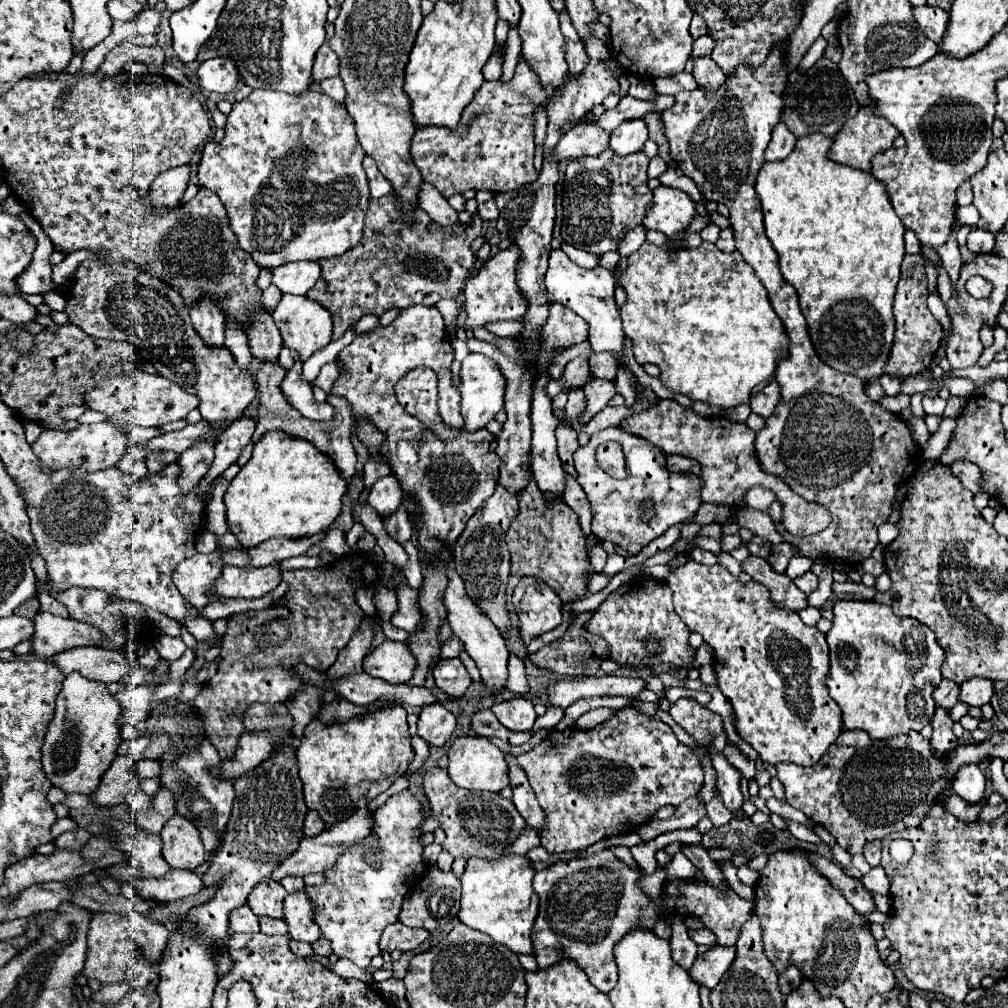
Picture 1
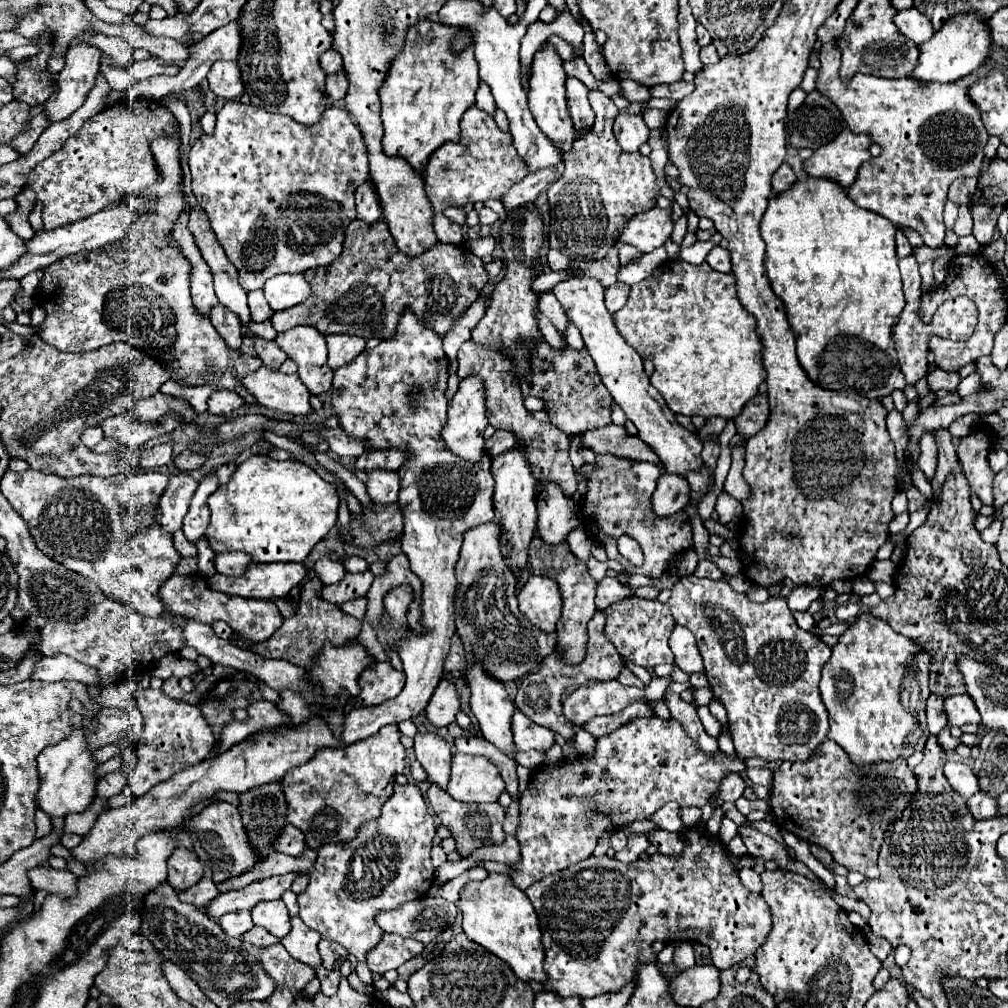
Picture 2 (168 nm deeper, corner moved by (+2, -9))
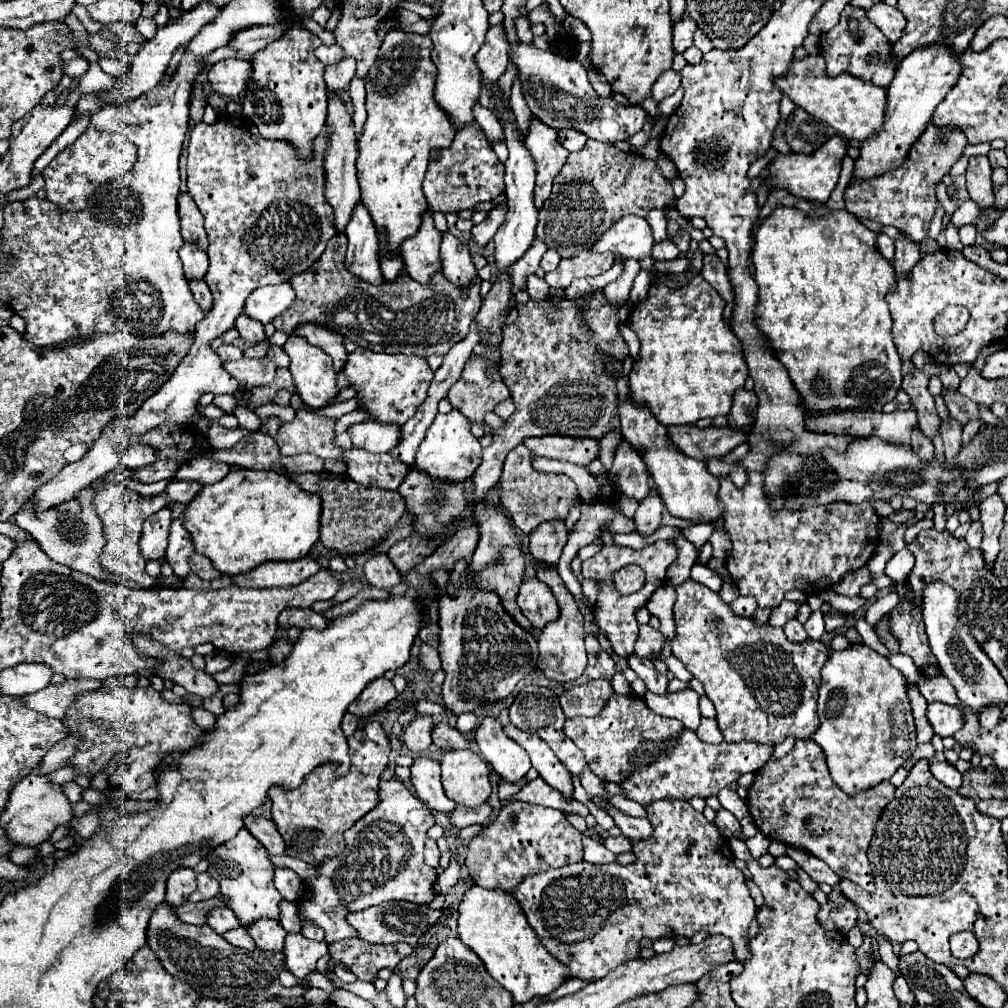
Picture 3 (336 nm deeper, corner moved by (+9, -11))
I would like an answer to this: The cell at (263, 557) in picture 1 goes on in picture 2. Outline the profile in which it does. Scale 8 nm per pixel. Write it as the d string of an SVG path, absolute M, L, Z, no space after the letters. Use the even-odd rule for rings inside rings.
M227 552L227 554L217 554L215 558L215 568L221 574L227 576L241 576L247 566L253 564L253 558L249 554L239 554L239 552Z

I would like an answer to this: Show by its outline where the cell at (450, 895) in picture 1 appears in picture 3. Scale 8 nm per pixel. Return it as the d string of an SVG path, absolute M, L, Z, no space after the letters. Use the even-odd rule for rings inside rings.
M384 902L380 906L370 906L360 912L350 912L346 916L348 924L356 928L358 938L370 944L392 944L406 942L410 946L418 944L418 938L440 918L442 910L430 910L428 906L412 904L412 902Z

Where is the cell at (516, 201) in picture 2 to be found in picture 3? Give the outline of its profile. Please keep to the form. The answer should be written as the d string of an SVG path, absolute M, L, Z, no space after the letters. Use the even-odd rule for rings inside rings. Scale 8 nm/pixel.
M498 204L490 214L488 214L488 218L482 222L482 224L476 224L472 230L470 230L470 242L472 244L476 244L476 246L486 246L490 240L492 240L492 236L496 234L496 230L500 228L500 224L502 224L502 220L504 220L504 216L506 216L506 210L508 210L508 206L506 204Z

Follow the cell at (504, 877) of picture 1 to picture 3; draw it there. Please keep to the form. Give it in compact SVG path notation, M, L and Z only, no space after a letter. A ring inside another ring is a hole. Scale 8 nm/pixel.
M472 886L460 904L458 932L458 938L482 960L488 974L512 994L514 1004L526 1004L536 996L548 996L570 978L568 968L552 958L540 944L536 932L522 914L522 908L508 892Z

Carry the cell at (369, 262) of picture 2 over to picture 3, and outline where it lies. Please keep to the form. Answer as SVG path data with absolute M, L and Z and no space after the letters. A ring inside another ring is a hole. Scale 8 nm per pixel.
M336 234L328 242L324 256L320 256L320 260L316 260L308 272L290 278L296 300L288 312L276 316L276 330L292 334L298 324L314 322L354 340L358 346L372 352L406 356L416 354L428 358L432 354L444 356L448 348L456 344L456 340L464 338L468 324L478 314L482 304L480 278L474 280L470 290L456 288L444 278L442 272L436 272L428 284L418 284L408 274L400 274L396 282L382 282L382 286L372 286L348 272L344 266L344 252L346 236ZM386 308L394 314L386 314Z

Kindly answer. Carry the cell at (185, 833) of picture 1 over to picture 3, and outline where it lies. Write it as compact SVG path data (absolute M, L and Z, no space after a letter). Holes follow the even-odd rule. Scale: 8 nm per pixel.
M178 868L168 878L166 902L176 908L176 906L184 904L194 890L196 890L196 874L194 874L194 870Z

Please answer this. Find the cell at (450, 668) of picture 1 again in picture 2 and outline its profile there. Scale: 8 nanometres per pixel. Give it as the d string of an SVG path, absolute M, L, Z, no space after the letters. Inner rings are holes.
M443 678L437 686L437 690L433 692L429 704L427 704L427 710L425 710L425 716L429 718L429 722L433 726L447 726L449 722L455 720L457 712L461 708L461 702L459 702L459 692L453 684L453 680L447 680Z

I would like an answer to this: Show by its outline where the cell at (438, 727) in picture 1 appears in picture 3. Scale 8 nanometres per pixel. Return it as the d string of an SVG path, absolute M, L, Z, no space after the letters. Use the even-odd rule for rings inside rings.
M416 758L412 770L412 784L418 794L418 798L434 812L450 814L456 808L456 802L452 802L442 788L440 782L440 764L430 758Z

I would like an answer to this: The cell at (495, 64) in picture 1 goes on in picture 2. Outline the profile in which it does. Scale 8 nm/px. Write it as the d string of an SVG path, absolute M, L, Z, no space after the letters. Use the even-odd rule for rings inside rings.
M481 82L479 90L477 90L475 104L477 104L481 110L485 110L487 114L493 114L493 110L495 110L495 100L491 98L491 88L489 88L485 82Z

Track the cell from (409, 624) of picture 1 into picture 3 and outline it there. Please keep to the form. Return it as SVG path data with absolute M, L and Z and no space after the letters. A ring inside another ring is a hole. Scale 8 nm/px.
M378 552L370 560L366 560L364 578L368 580L368 584L384 590L400 584L400 572L396 572L396 566L388 560L388 554L384 552Z

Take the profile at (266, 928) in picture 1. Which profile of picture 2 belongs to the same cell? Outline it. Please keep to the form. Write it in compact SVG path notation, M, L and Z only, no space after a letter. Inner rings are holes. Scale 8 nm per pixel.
M253 926L249 932L245 932L241 940L251 942L253 946L259 946L259 948L267 948L267 946L273 946L273 944L279 942L279 938L275 938L271 932L267 932L267 930L259 928L259 926Z

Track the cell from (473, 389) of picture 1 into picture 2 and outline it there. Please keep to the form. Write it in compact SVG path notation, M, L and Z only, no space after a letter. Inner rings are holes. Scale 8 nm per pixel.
M473 374L471 378L463 378L459 382L459 390L449 404L449 420L443 428L443 440L447 442L447 448L451 452L455 452L457 456L461 456L463 460L469 460L469 462L477 462L483 456L483 444L485 444L483 432L489 426L485 398L487 396L483 394L483 380Z

